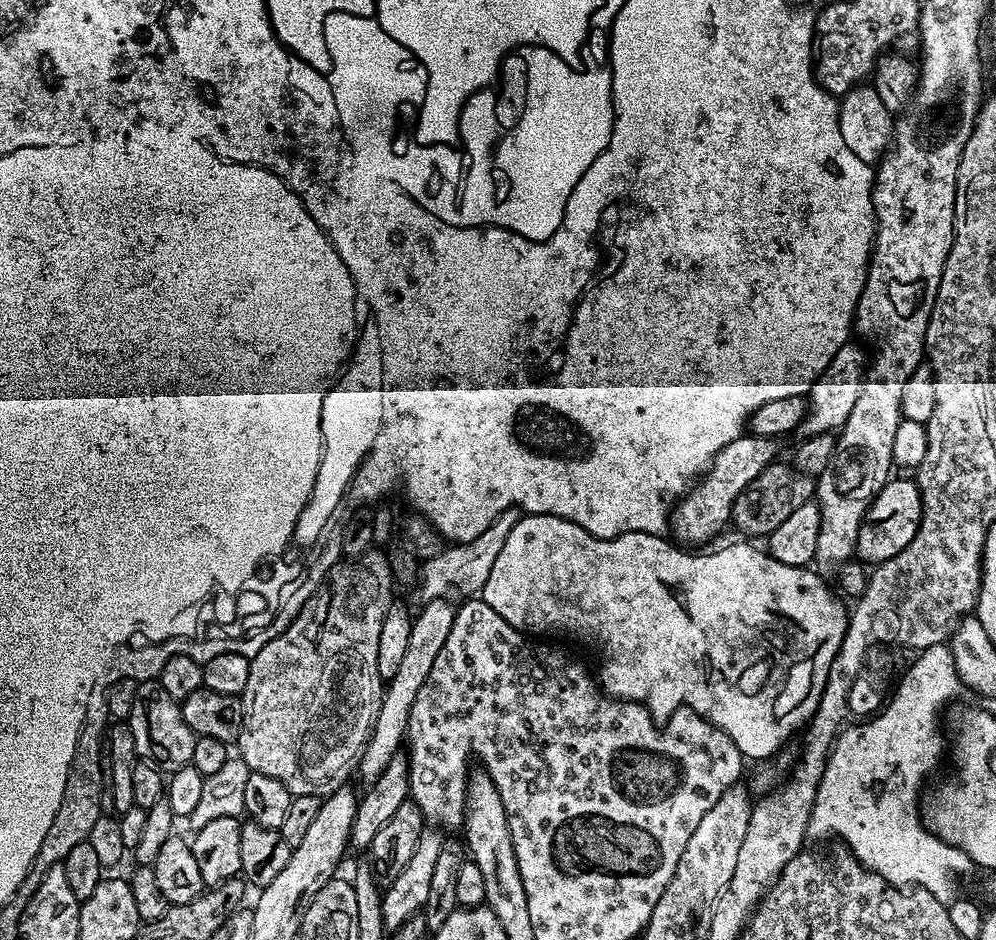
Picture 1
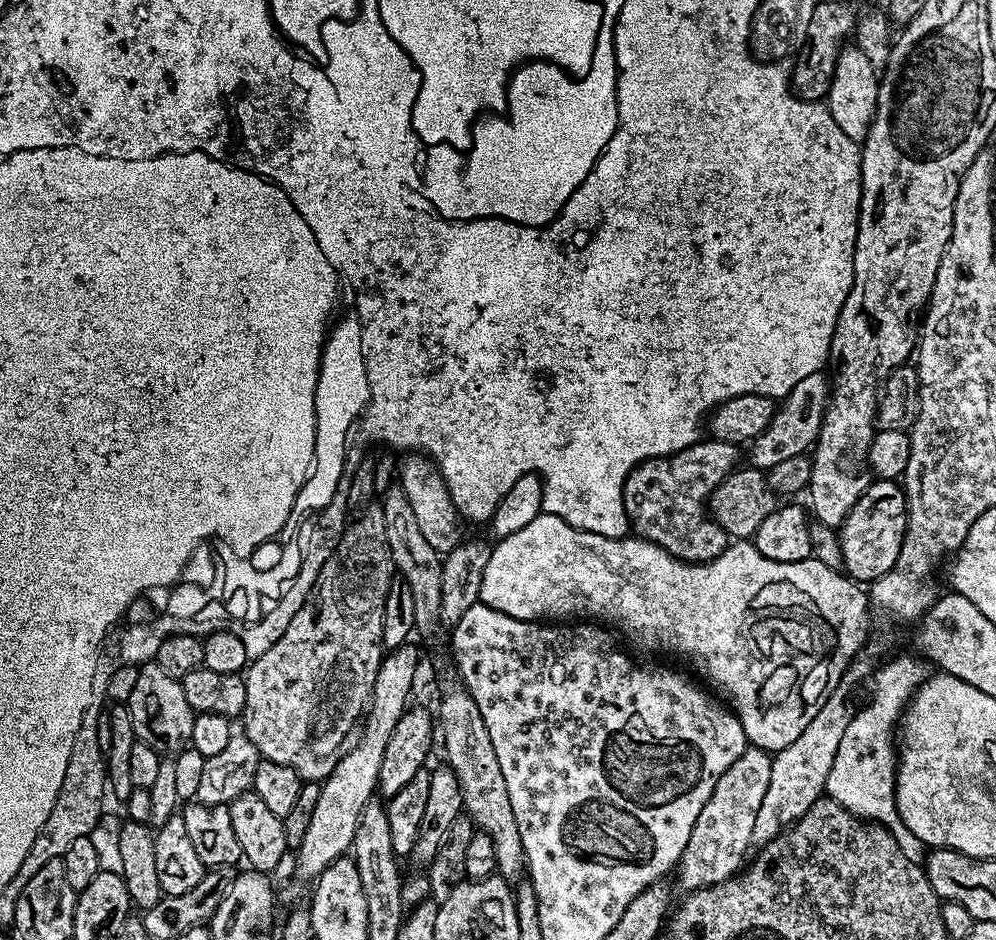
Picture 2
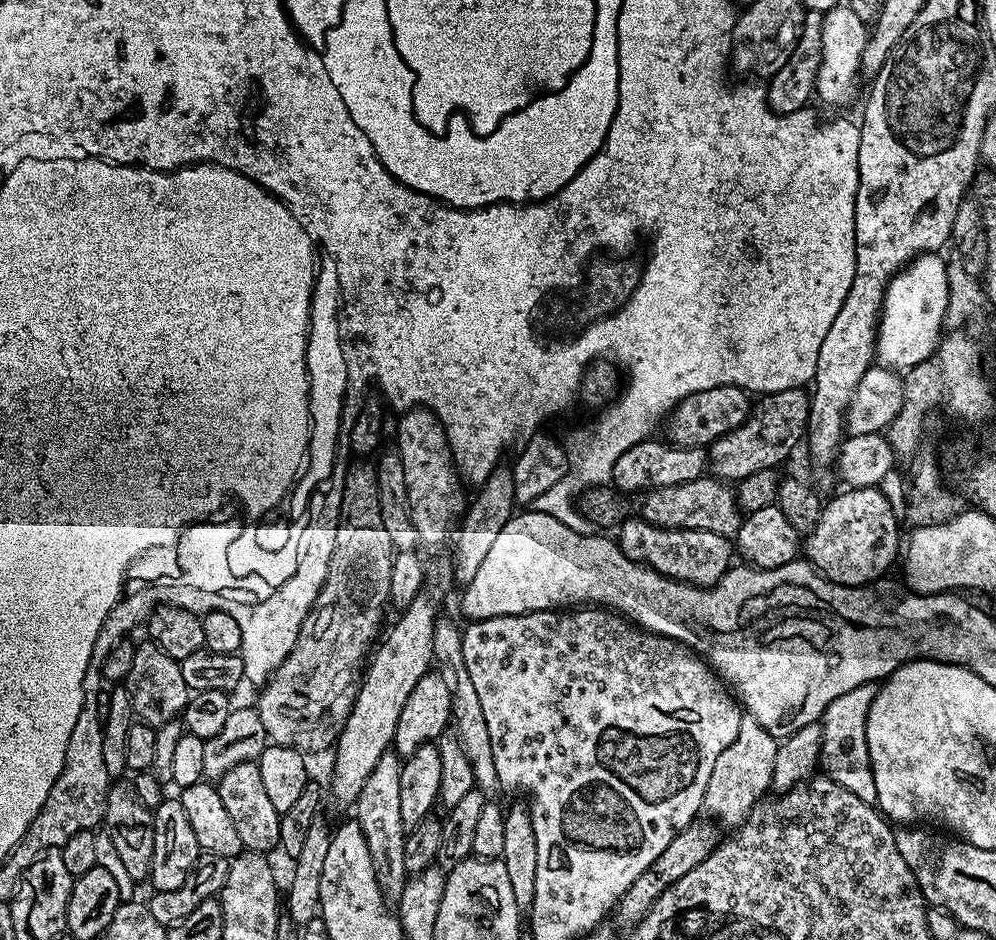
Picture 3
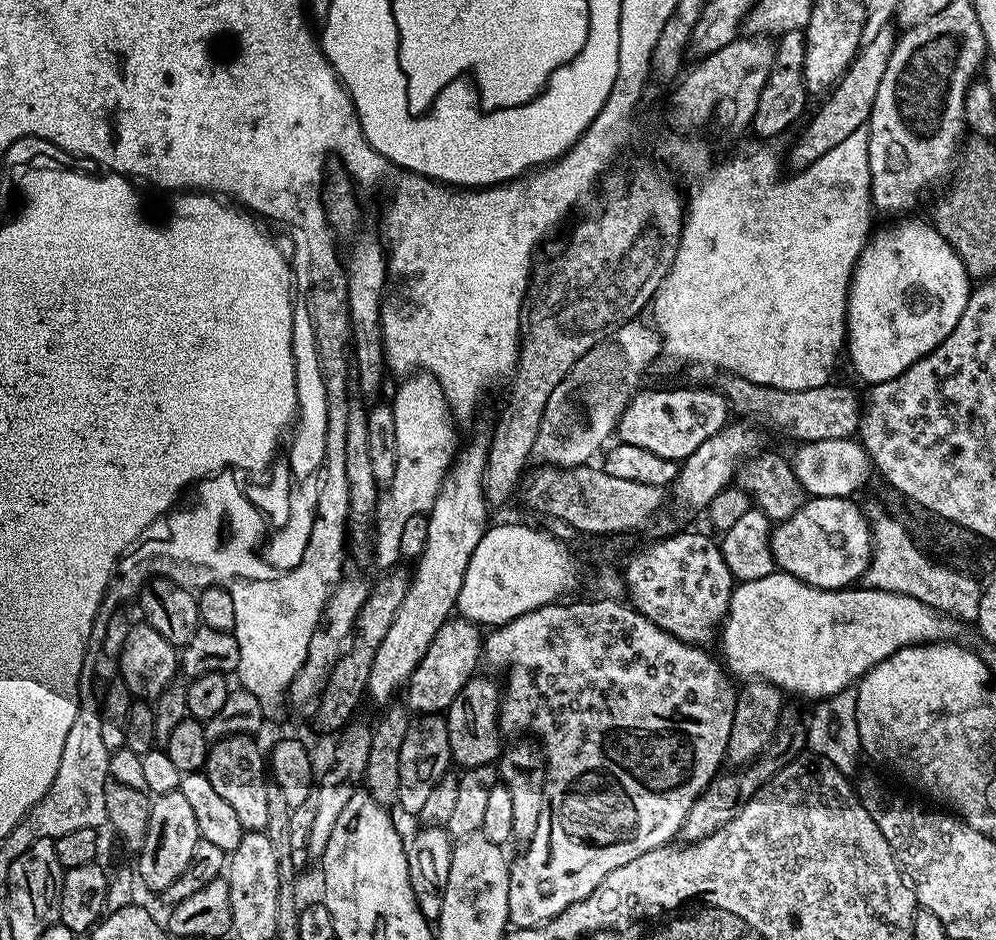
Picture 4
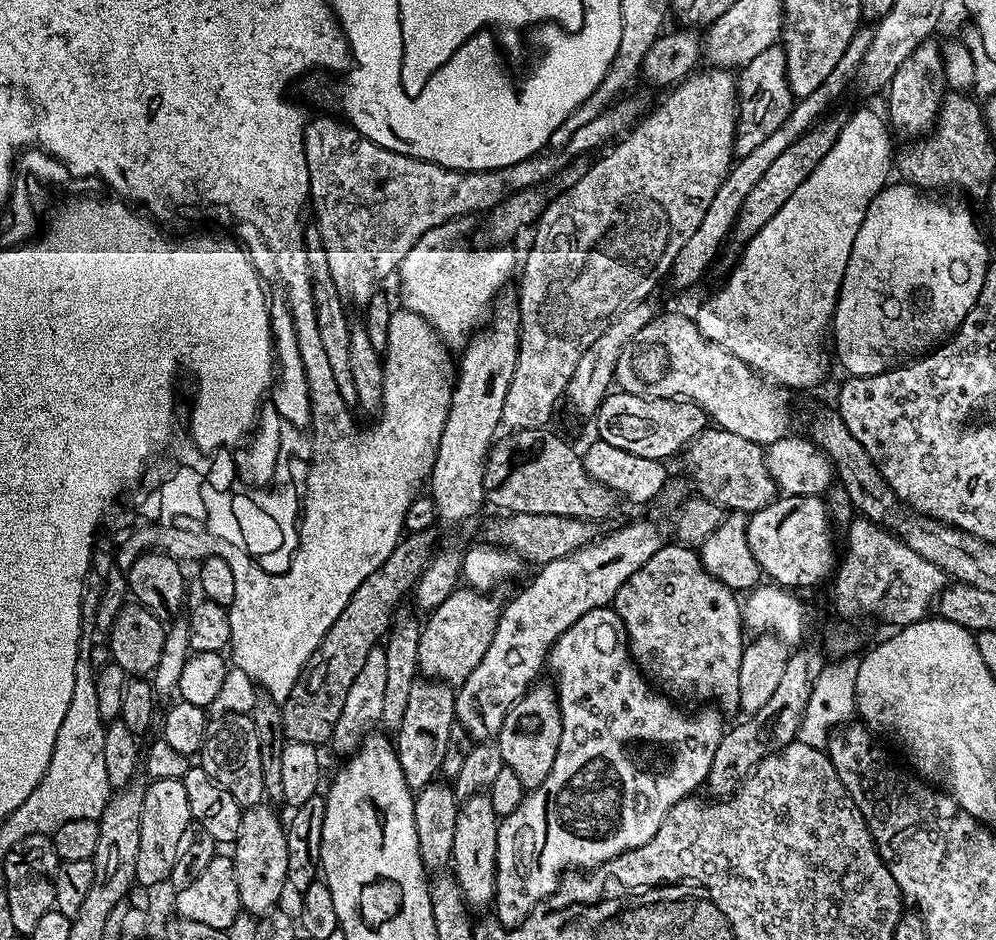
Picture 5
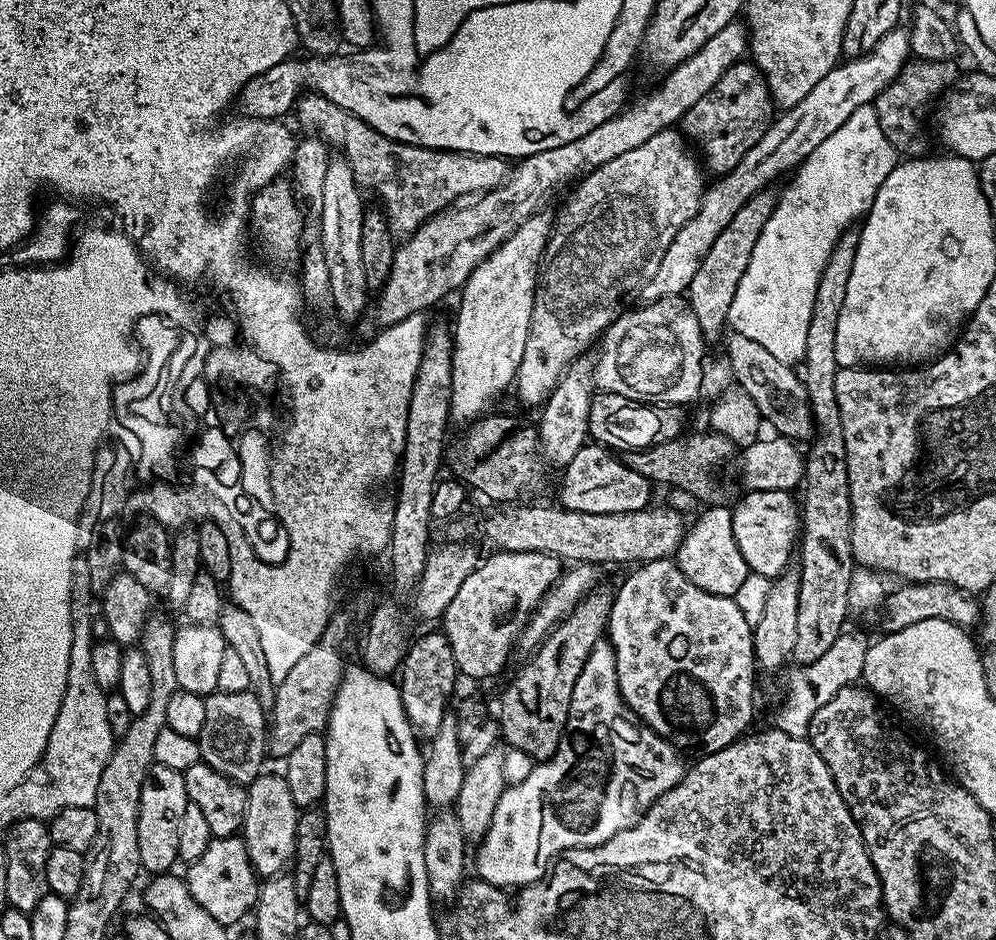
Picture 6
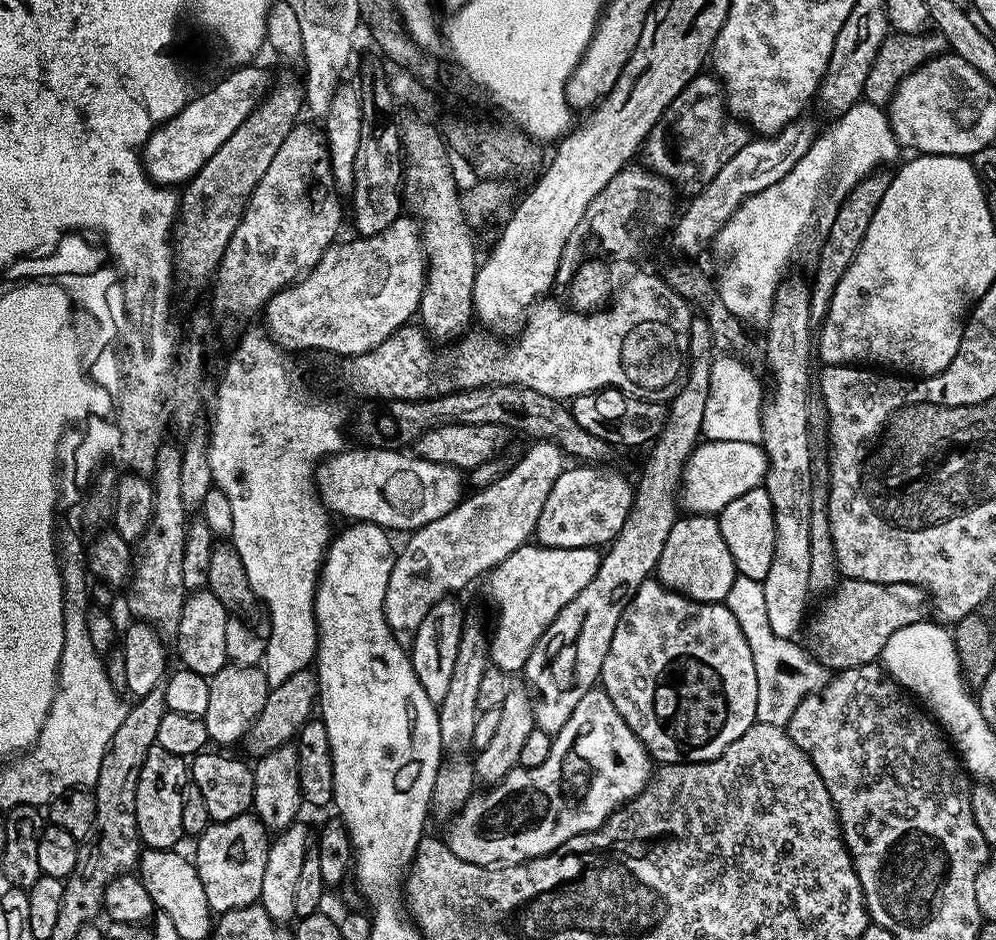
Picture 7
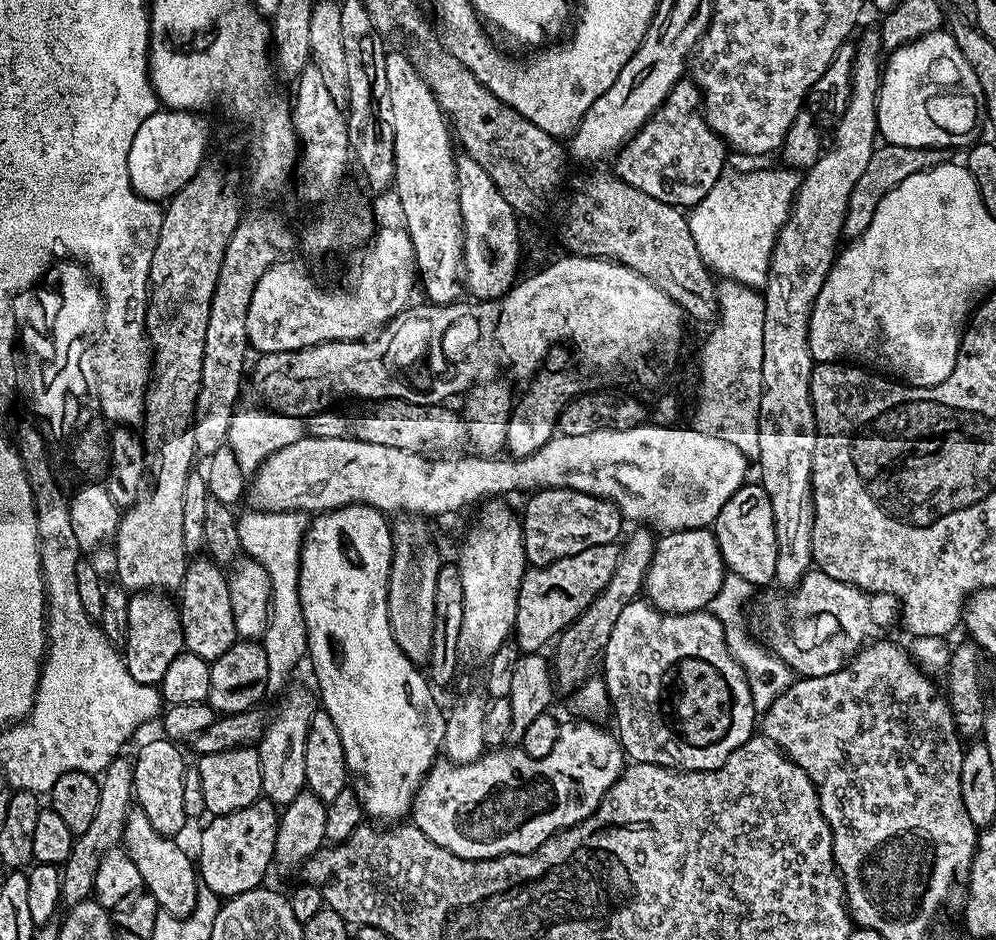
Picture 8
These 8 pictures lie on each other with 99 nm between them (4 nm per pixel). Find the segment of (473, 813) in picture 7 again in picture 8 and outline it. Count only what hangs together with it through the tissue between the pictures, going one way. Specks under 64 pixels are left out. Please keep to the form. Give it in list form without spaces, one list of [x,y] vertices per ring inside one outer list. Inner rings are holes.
[[[587,718],[575,719],[568,721],[565,719],[561,723],[558,742],[554,742],[554,750],[550,750],[550,754],[546,754],[546,758],[532,758],[520,746],[516,746],[516,748],[496,746],[485,751],[484,755],[479,756],[477,760],[469,764],[454,764],[447,758],[437,759],[432,769],[425,774],[424,781],[420,783],[420,789],[416,791],[416,796],[412,799],[411,823],[415,824],[418,830],[422,830],[422,834],[426,834],[426,838],[430,838],[430,842],[438,842],[438,846],[458,854],[458,858],[489,860],[495,856],[506,856],[513,852],[532,852],[538,846],[542,846],[542,842],[546,842],[552,835],[559,832],[561,828],[569,828],[582,822],[599,806],[602,798],[610,790],[610,786],[620,777],[620,773],[626,767],[626,757],[623,748],[620,747],[619,739],[611,731],[608,733],[606,729],[600,728],[604,726]]]

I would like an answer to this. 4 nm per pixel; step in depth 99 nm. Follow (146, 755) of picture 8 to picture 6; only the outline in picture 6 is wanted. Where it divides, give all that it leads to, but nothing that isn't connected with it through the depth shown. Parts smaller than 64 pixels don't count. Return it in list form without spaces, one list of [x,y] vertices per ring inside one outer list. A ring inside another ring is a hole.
[[[153,763],[142,782],[138,806],[138,858],[145,873],[168,874],[175,869],[172,867],[178,864],[178,826],[182,826],[188,803],[184,773]]]

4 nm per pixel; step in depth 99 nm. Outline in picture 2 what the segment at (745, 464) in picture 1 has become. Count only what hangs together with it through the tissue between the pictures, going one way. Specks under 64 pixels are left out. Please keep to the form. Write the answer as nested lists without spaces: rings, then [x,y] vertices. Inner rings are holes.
[[[701,438],[686,450],[672,456],[659,456],[644,460],[626,478],[624,483],[624,505],[631,531],[641,540],[648,540],[664,548],[674,558],[685,560],[687,564],[706,564],[718,558],[728,547],[730,538],[706,511],[706,501],[714,489],[731,473],[736,471],[737,445],[711,438]]]

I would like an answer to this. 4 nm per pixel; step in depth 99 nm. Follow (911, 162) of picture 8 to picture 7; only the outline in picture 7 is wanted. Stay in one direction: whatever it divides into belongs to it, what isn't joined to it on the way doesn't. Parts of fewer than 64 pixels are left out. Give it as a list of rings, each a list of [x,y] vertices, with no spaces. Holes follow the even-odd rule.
[[[884,170],[871,172],[866,178],[859,180],[837,204],[836,213],[828,224],[828,233],[824,236],[824,245],[816,256],[816,273],[810,279],[810,322],[814,326],[823,324],[830,310],[830,302],[834,298],[834,290],[838,290],[838,282],[842,282],[842,274],[850,270],[850,262],[858,254],[862,242],[866,238],[866,230],[870,230],[870,222],[882,202],[882,194],[888,188],[889,173]]]

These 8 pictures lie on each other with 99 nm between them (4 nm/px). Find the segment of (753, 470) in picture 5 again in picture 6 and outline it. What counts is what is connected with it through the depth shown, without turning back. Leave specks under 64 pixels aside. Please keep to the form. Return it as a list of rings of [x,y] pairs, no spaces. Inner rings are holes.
[[[711,430],[688,435],[658,446],[642,448],[638,452],[623,453],[624,465],[642,474],[642,478],[650,480],[653,485],[670,484],[700,500],[708,500],[704,502],[719,501],[716,499],[720,496],[720,467],[731,458],[734,445],[722,434]]]

